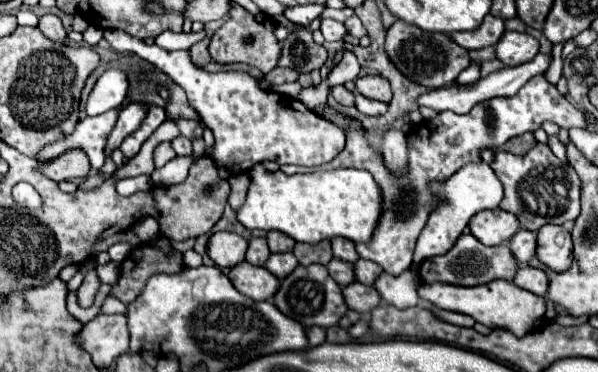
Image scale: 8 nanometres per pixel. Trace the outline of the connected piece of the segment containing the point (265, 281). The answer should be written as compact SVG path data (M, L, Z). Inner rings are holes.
M246 260L236 264L230 270L228 278L238 292L242 292L252 300L272 300L280 288L280 280L276 276L272 276L262 266L248 264Z

